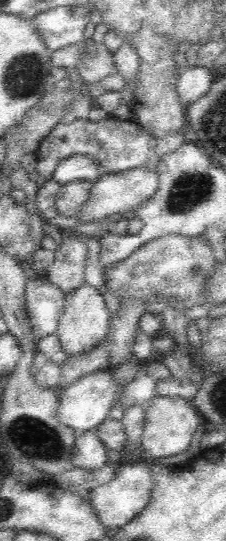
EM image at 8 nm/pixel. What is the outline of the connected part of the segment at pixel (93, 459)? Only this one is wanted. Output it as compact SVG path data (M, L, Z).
M77 432L74 434L72 466L85 470L95 470L105 466L109 463L107 450L95 432Z

